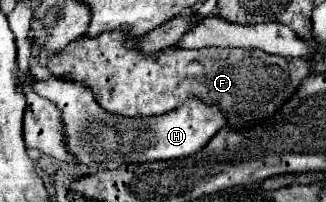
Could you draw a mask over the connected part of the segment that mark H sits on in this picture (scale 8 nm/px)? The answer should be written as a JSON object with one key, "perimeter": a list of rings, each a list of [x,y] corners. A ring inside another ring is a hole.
{"perimeter":[[[51,77],[49,81],[35,81],[33,89],[51,101],[61,105],[65,113],[65,133],[69,133],[69,147],[77,153],[79,163],[87,165],[91,171],[97,169],[117,169],[123,163],[145,163],[145,161],[167,161],[183,159],[199,153],[225,125],[221,109],[201,105],[201,101],[185,101],[181,109],[167,113],[165,117],[147,119],[127,119],[107,113],[95,103],[89,87],[73,83],[67,79]]]}

